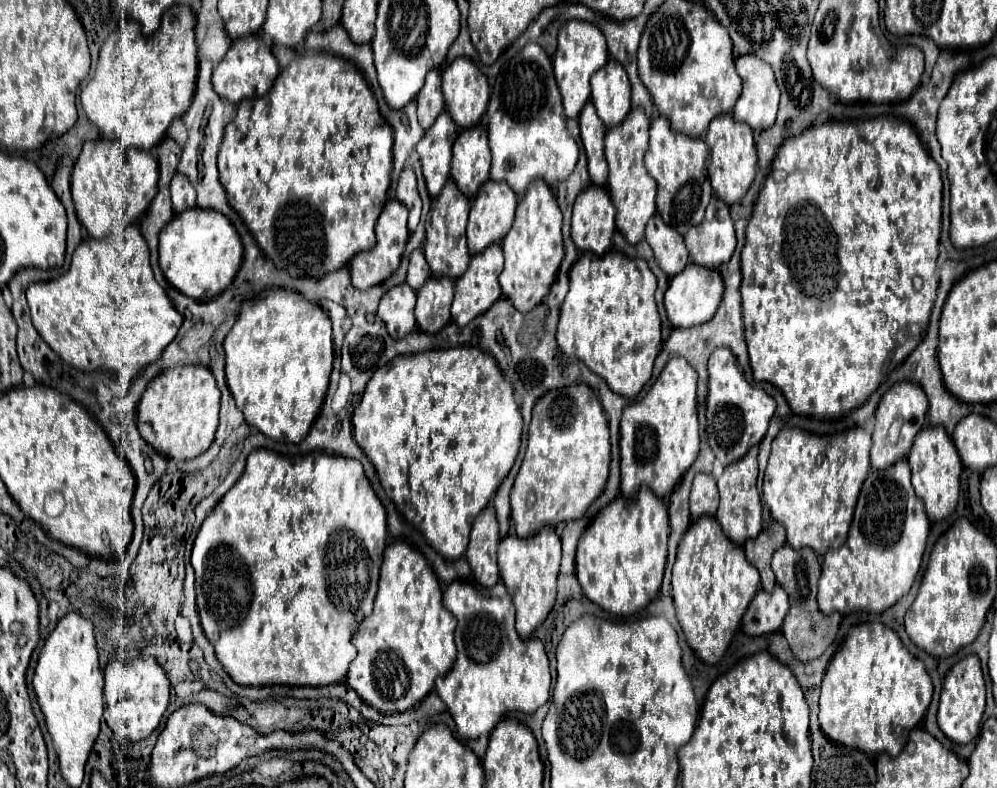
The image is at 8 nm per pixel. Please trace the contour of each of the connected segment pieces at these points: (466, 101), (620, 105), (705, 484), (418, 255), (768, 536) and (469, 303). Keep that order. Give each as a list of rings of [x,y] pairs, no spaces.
[[[454,59],[442,73],[442,93],[446,111],[458,127],[474,127],[480,123],[488,107],[488,79],[470,59]]]
[[[608,59],[606,67],[592,75],[592,103],[606,127],[622,123],[630,111],[630,83],[626,71]]]
[[[698,473],[694,477],[690,493],[692,519],[698,519],[702,515],[716,515],[716,509],[718,509],[716,479],[710,473]]]
[[[416,249],[410,255],[410,267],[408,267],[408,279],[406,279],[406,283],[418,291],[428,277],[430,277],[430,267],[428,267],[428,263],[424,259],[424,251]]]
[[[772,523],[770,527],[762,529],[758,537],[748,539],[744,543],[746,559],[760,571],[764,591],[772,591],[772,587],[776,585],[776,577],[770,569],[770,559],[772,559],[772,553],[784,543],[786,543],[786,531],[780,523]]]
[[[492,243],[490,247],[486,247],[486,251],[472,255],[470,259],[470,267],[466,271],[466,275],[458,277],[454,281],[454,303],[452,303],[452,321],[458,327],[468,325],[476,315],[482,315],[484,311],[490,309],[490,305],[502,297],[502,289],[498,283],[498,275],[502,271],[504,265],[504,257],[502,257],[502,247],[500,243]]]

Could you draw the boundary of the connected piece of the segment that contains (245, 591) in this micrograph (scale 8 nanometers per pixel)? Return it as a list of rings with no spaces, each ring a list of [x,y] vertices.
[[[254,449],[250,455],[248,455],[248,461],[246,461],[246,469],[242,473],[242,477],[236,481],[236,485],[218,501],[218,505],[214,507],[214,511],[206,517],[206,521],[202,523],[198,535],[196,535],[196,541],[194,541],[194,549],[192,549],[192,567],[196,571],[196,605],[198,605],[198,615],[200,615],[200,621],[202,621],[202,629],[208,637],[208,641],[212,643],[214,651],[216,651],[216,659],[222,663],[222,667],[226,669],[226,673],[238,683],[238,685],[312,685],[312,687],[318,687],[318,685],[326,685],[326,683],[336,683],[336,681],[342,681],[346,677],[346,671],[350,667],[350,663],[354,661],[356,657],[356,647],[352,645],[352,637],[354,633],[358,631],[358,625],[362,623],[362,619],[366,619],[366,615],[370,615],[372,611],[372,603],[374,603],[374,595],[376,595],[376,589],[378,589],[378,575],[380,575],[380,565],[382,565],[382,553],[384,553],[384,547],[386,547],[386,511],[380,503],[380,499],[376,497],[374,489],[370,487],[366,475],[364,475],[364,469],[358,461],[354,459],[346,459],[346,457],[338,457],[338,455],[330,455],[330,453],[324,453],[324,451],[312,451],[312,453],[306,453],[306,455],[294,455],[294,457],[280,457],[278,453],[270,451],[270,449]]]

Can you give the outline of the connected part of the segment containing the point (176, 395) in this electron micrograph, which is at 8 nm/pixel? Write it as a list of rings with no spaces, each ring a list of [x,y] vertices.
[[[178,365],[156,375],[138,403],[138,429],[144,439],[162,455],[184,461],[200,455],[214,441],[218,427],[220,391],[210,369],[200,365]]]

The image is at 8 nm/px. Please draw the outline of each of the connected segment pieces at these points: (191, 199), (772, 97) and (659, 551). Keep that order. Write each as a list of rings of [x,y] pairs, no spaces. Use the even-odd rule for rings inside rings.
[[[176,173],[172,183],[170,183],[170,193],[172,193],[172,205],[174,211],[180,213],[184,209],[192,209],[196,205],[196,191],[190,185],[190,181],[186,179],[186,175]]]
[[[742,55],[736,59],[736,71],[744,89],[734,105],[734,119],[750,125],[754,131],[772,127],[780,101],[780,87],[772,67],[756,55]]]
[[[642,487],[634,499],[618,495],[586,527],[576,551],[576,577],[582,593],[604,611],[632,615],[644,609],[660,591],[666,565],[668,511],[660,497]]]

